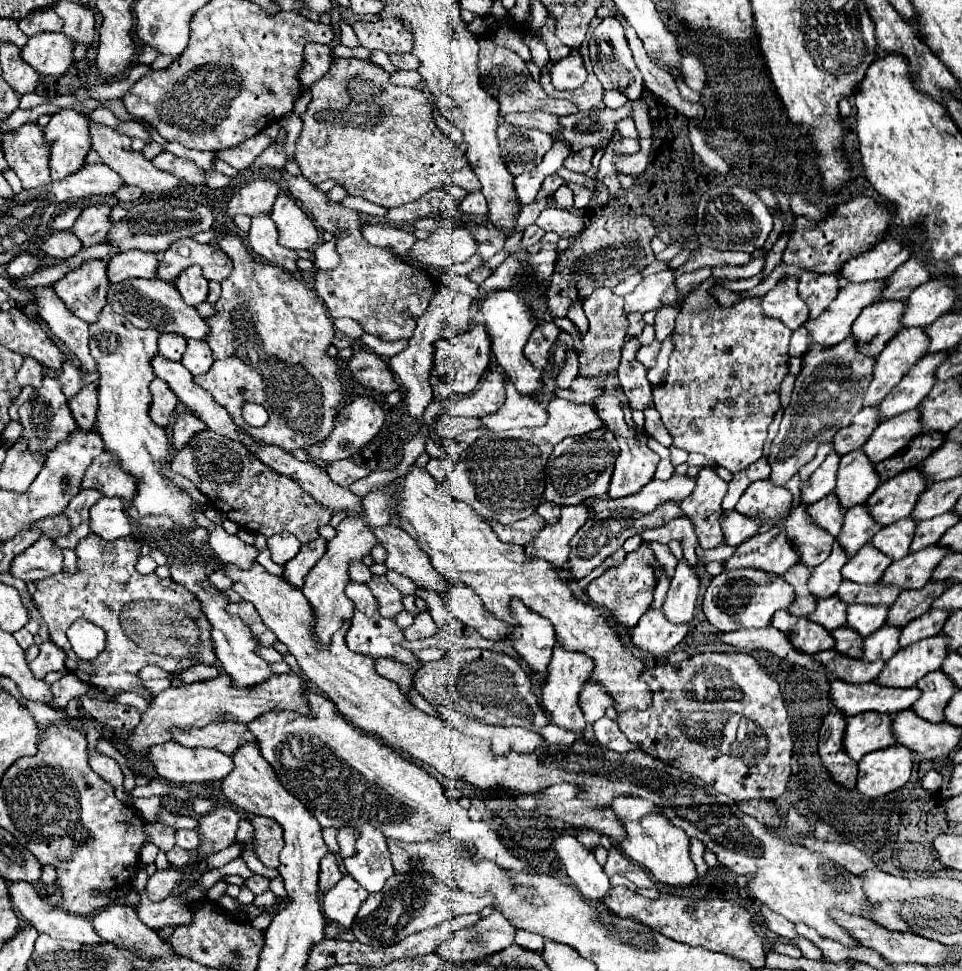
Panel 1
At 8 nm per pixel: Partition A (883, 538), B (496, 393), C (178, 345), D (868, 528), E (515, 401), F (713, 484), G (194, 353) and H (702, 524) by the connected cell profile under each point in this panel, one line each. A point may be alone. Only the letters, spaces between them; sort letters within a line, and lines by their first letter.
A
B
C
D
E
F H
G

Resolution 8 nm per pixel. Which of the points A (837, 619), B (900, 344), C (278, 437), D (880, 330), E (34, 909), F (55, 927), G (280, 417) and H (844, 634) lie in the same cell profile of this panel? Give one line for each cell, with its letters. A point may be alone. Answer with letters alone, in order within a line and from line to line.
A
B
C G
D
E F
H

